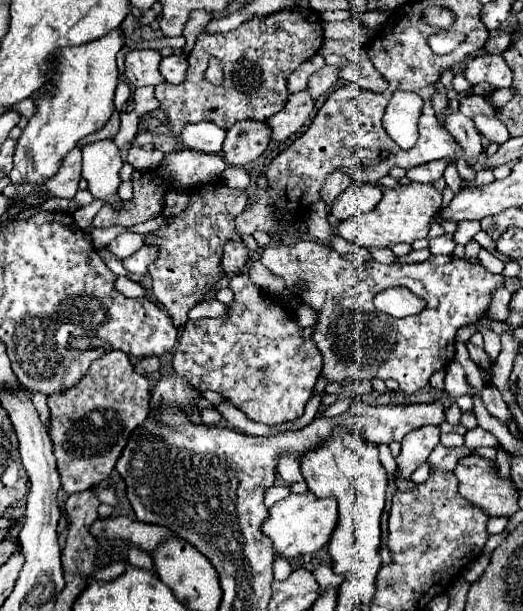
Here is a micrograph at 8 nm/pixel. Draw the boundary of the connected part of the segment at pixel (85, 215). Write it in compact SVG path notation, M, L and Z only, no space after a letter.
M95 199L94 202L88 206L80 208L73 215L75 224L83 231L87 230L91 226L94 216L104 205L104 201Z

